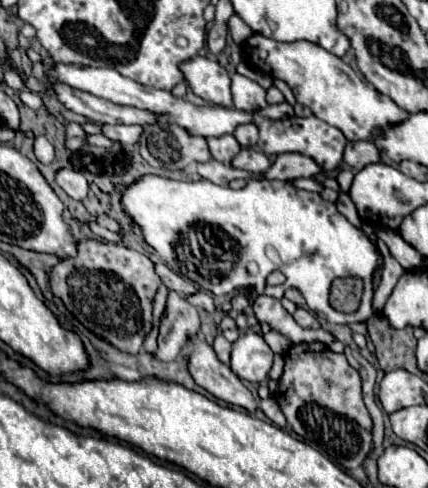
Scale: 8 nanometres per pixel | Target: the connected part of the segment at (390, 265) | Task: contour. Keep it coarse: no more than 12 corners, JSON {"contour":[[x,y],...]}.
{"contour":[[377,240],[383,256],[383,278],[375,290],[373,314],[381,312],[391,296],[399,276],[401,264]]}

